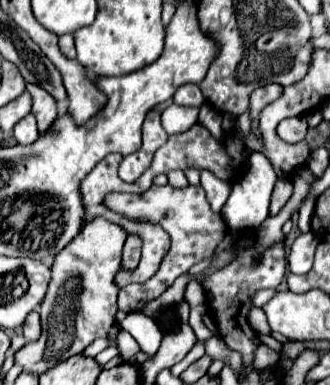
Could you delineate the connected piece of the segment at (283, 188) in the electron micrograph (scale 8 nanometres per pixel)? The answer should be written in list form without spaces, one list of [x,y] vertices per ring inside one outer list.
[[[279,179],[275,183],[273,197],[271,197],[271,213],[277,215],[281,211],[281,207],[289,201],[291,195],[293,195],[293,183],[291,183],[291,179]]]

